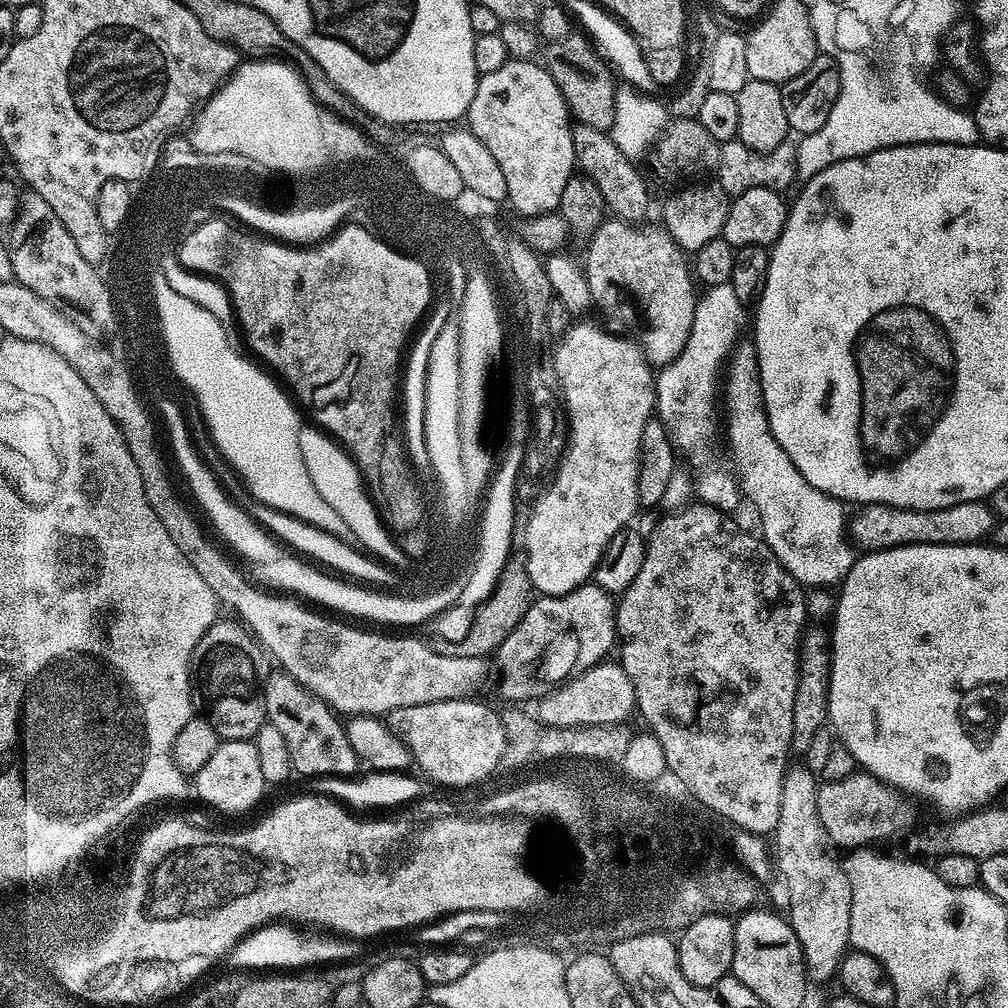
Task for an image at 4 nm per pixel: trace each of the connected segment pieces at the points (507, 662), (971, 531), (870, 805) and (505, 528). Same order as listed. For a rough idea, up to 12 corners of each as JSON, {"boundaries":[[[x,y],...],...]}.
{"boundaries":[[[595,582],[533,599],[494,653],[508,702],[539,701],[617,643]],[[984,500],[918,510],[866,504],[864,550],[978,544],[998,523]],[[857,770],[816,790],[843,850],[876,846],[916,820],[911,795]],[[508,446],[479,521],[482,560],[459,601],[475,609],[512,554],[516,478],[525,447]]]}

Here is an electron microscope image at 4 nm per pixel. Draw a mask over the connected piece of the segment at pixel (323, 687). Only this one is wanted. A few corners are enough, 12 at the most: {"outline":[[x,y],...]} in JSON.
{"outline":[[142,482],[165,536],[265,653],[337,713],[469,697],[483,656],[359,632],[267,596],[176,497]]}

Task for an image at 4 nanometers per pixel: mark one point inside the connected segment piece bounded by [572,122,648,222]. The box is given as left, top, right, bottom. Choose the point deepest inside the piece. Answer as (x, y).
(625, 193)

